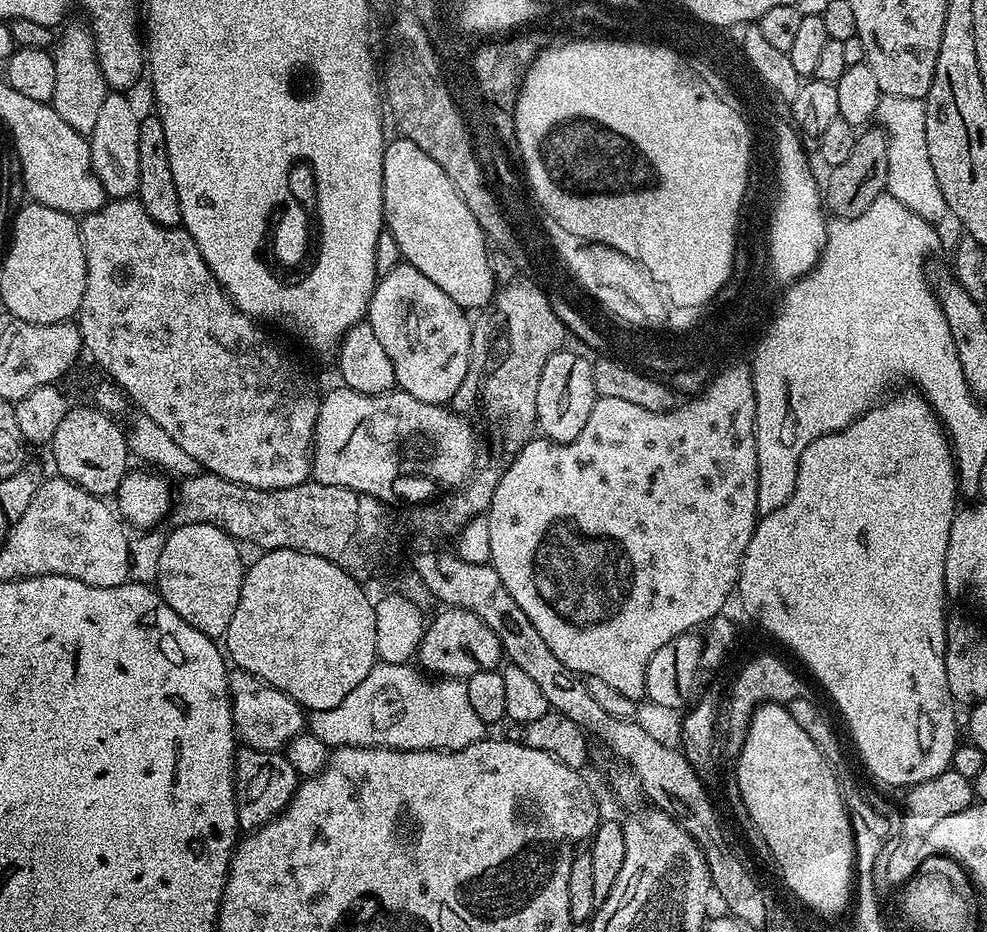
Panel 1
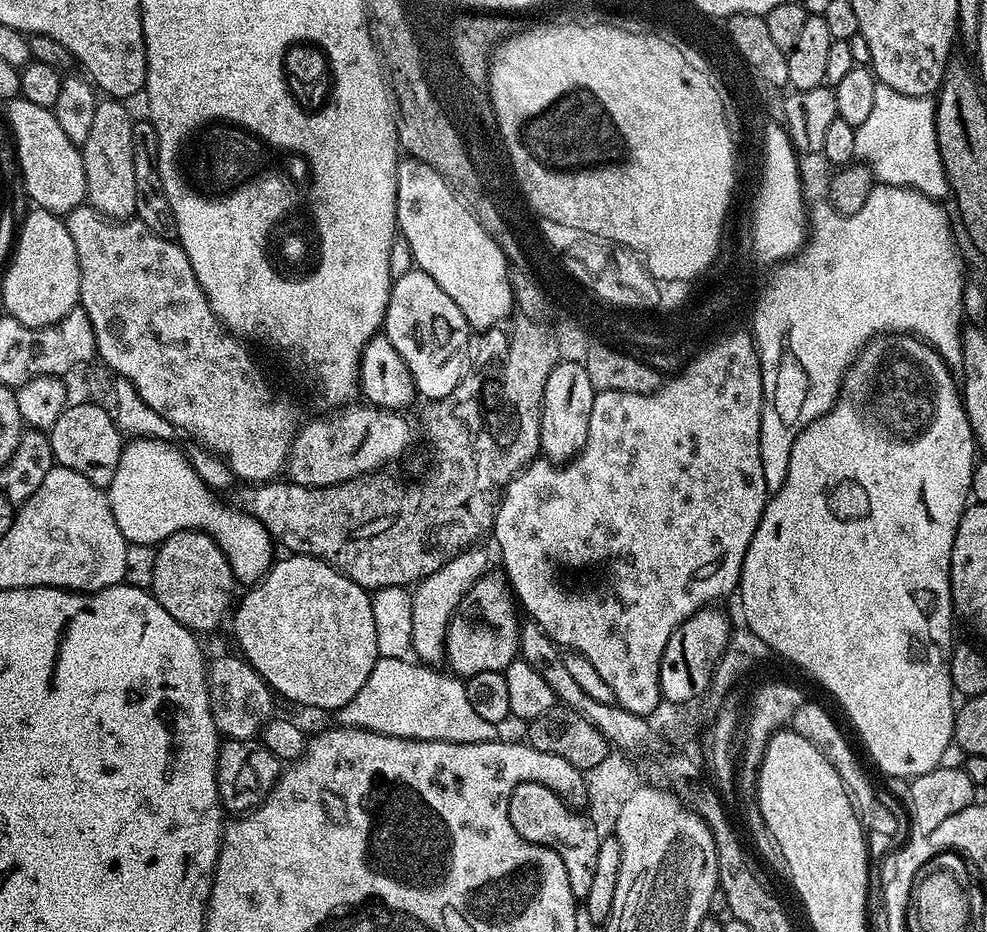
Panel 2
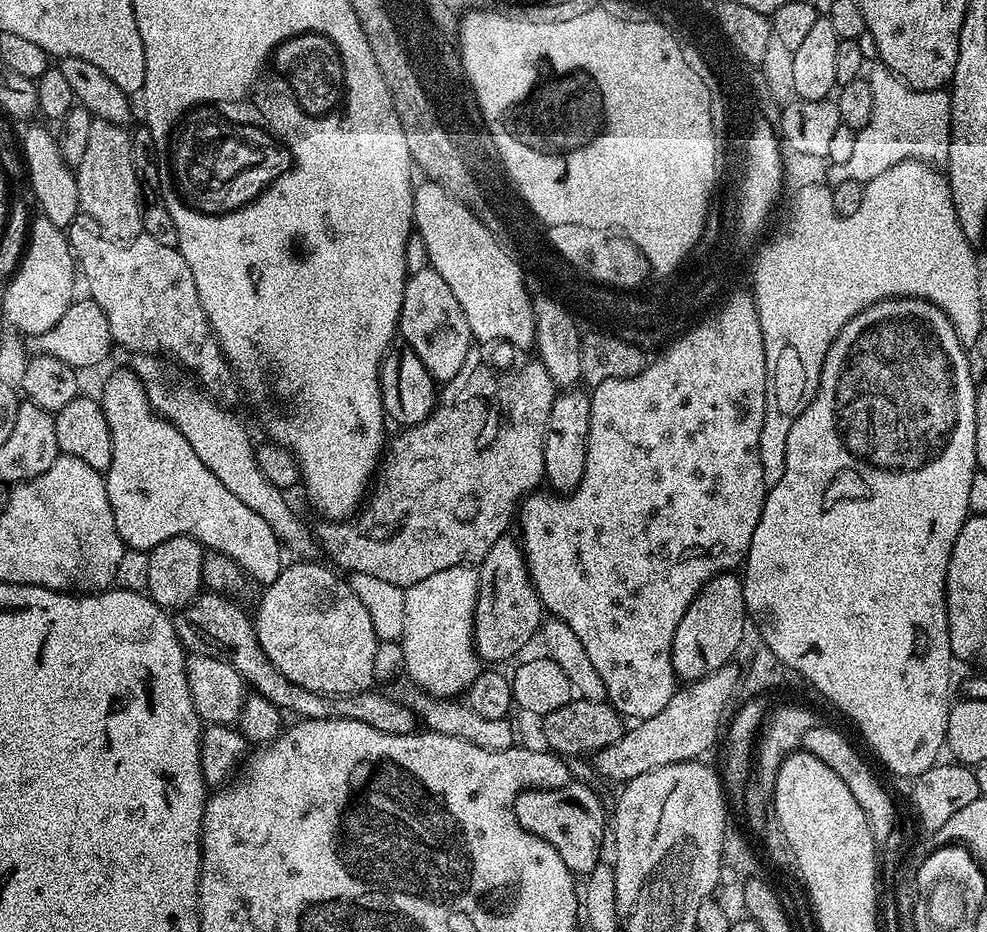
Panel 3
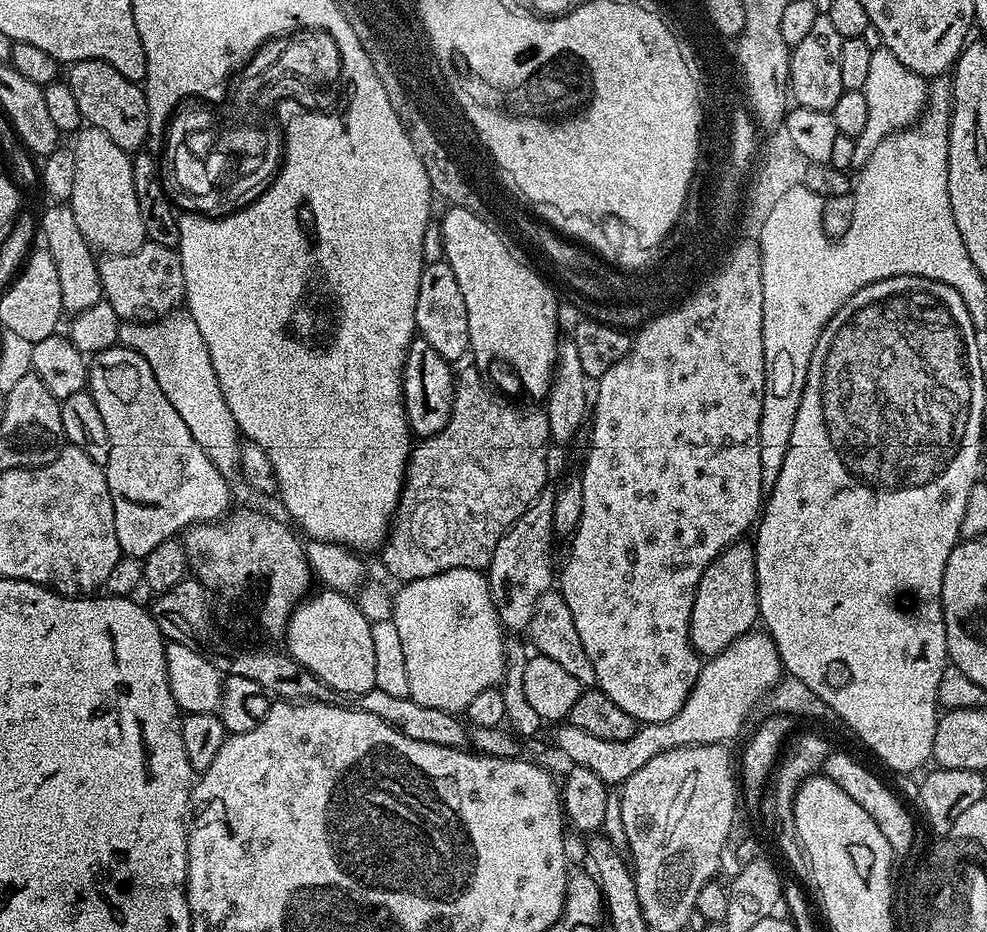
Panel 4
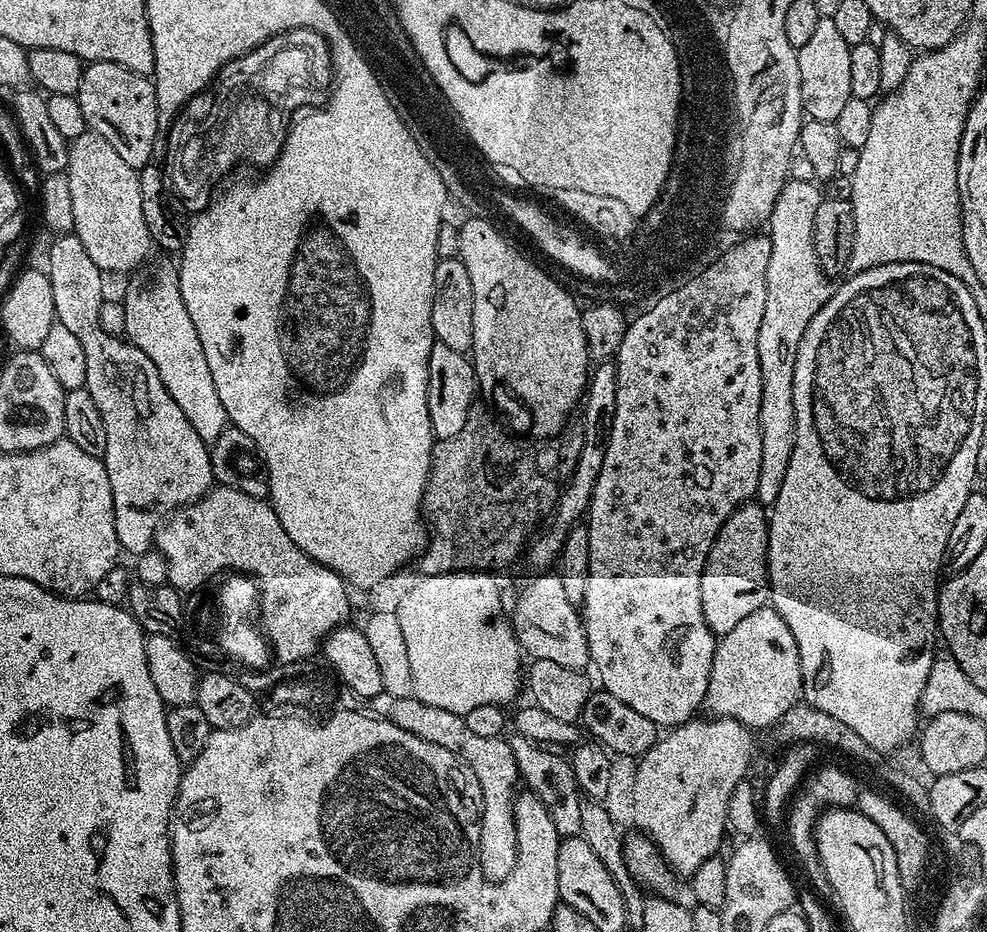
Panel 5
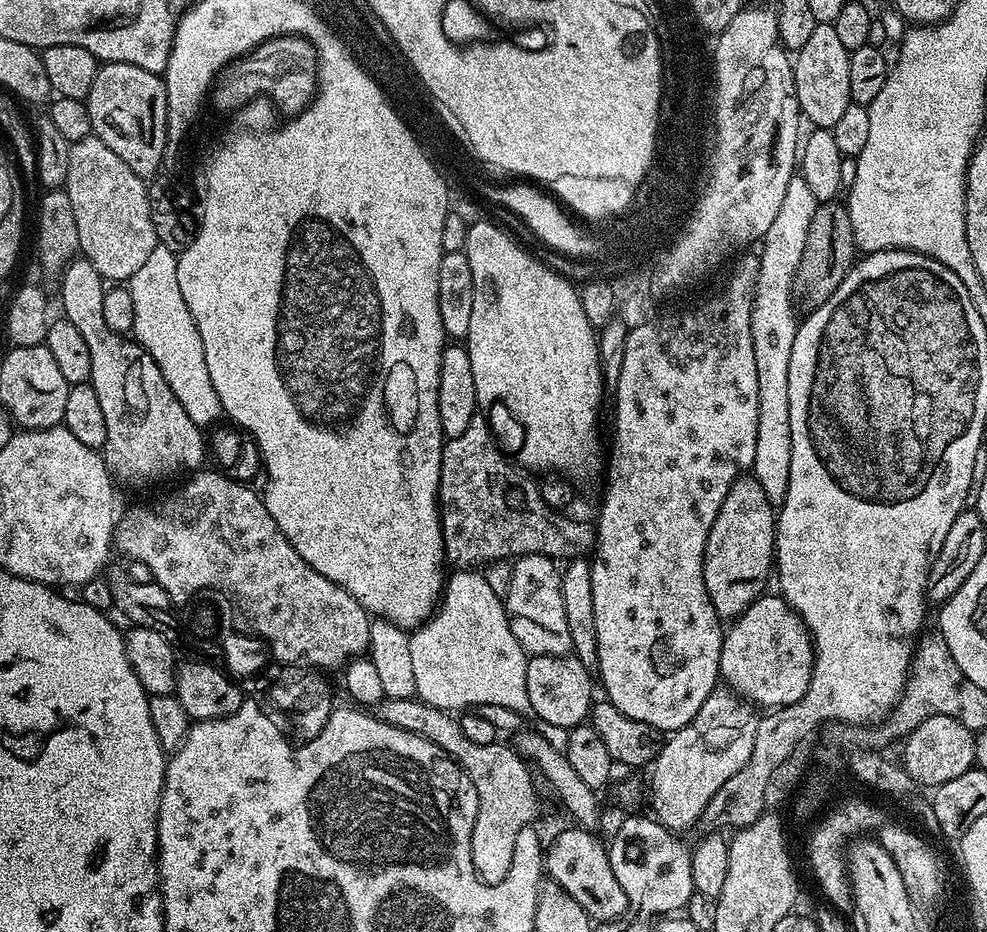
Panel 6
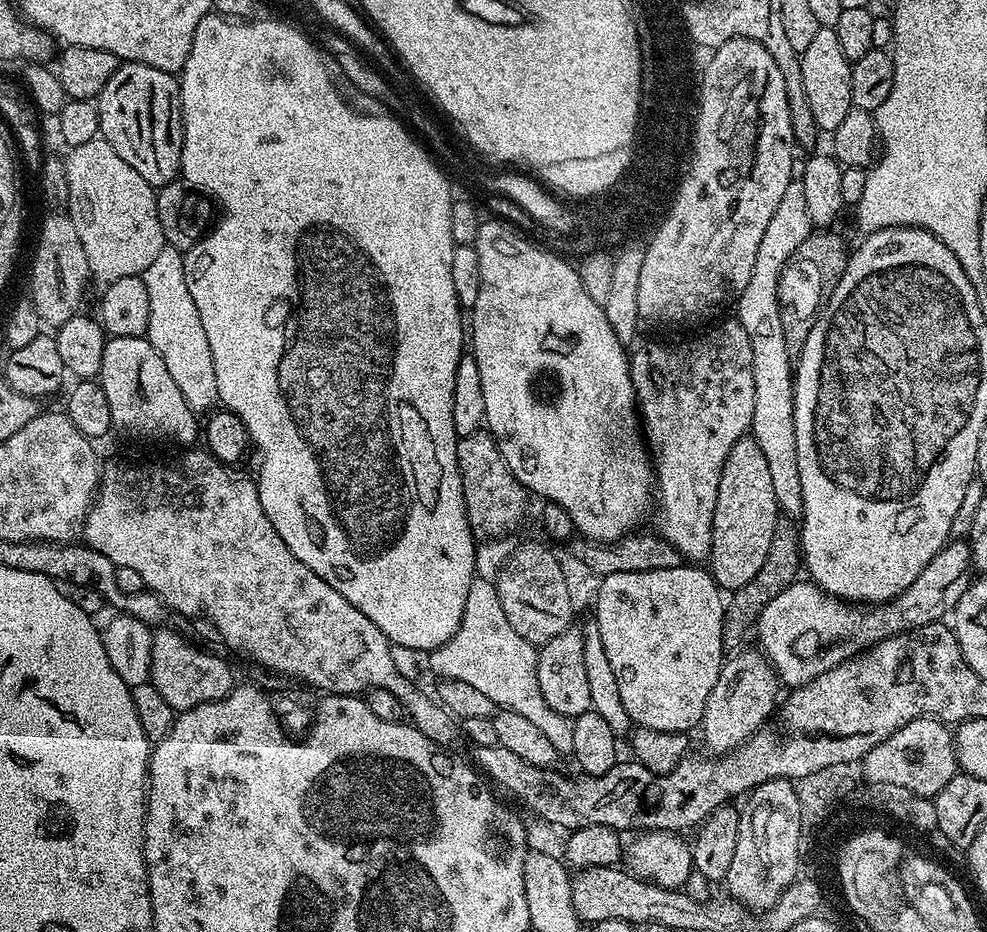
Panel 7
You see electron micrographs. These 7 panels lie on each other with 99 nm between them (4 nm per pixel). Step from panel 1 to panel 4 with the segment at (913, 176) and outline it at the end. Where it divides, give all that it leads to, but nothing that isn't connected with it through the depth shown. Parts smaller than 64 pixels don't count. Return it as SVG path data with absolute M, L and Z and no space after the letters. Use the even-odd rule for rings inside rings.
M887 47L873 49L869 63L869 76L866 77L866 86L863 88L869 106L869 121L866 122L862 134L855 137L855 167L862 167L886 137L911 127L920 119L928 105L929 91L929 81L925 77L914 74L899 62Z

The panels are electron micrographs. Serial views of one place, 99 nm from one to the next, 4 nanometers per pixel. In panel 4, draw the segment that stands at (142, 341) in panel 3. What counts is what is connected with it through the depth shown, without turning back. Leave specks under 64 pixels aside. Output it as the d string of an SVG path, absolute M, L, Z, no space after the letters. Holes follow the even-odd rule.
M145 242L138 250L130 254L118 254L117 256L105 255L99 261L100 281L104 287L103 299L114 306L114 314L120 316L124 322L151 322L160 320L164 316L171 316L184 304L184 275L182 274L182 262L176 248L158 246L151 242Z

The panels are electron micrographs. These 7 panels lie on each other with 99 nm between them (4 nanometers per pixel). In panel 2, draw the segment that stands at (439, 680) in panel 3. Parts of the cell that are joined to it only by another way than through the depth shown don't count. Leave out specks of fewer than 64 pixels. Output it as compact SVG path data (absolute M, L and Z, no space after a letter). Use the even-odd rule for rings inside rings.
M473 546L464 549L446 566L434 570L426 579L419 581L412 592L413 638L411 651L417 661L436 666L445 659L444 638L448 634L448 624L454 619L456 607L465 603L474 582L489 571L488 552L484 546Z

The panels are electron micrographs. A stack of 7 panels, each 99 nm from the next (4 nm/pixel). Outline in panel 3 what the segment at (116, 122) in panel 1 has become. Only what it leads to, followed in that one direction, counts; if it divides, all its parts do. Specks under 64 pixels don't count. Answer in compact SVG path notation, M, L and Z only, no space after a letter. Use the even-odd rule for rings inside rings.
M93 119L90 139L82 162L75 165L78 182L80 212L103 235L117 241L127 242L142 232L142 180L137 176L132 161L132 138L127 127Z

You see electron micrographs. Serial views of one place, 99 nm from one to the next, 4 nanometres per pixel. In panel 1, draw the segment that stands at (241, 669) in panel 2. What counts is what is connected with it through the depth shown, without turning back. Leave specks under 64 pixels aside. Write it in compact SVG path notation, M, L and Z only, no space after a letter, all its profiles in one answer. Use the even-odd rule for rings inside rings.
M232 670L227 673L228 699L232 701L232 729L243 747L279 753L280 748L299 736L306 728L306 712L282 690L265 684L254 674Z

